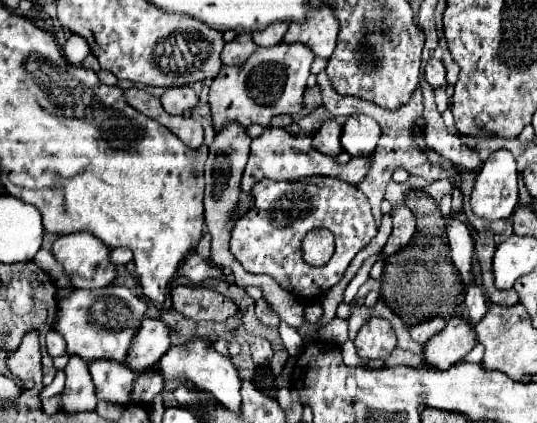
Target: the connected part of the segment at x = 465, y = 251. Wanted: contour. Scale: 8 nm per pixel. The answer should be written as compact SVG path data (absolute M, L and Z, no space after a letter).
M451 219L447 227L447 237L449 237L449 249L451 249L451 259L455 261L455 269L459 271L459 277L463 277L463 287L471 283L471 267L473 267L473 239L467 229L457 219Z

